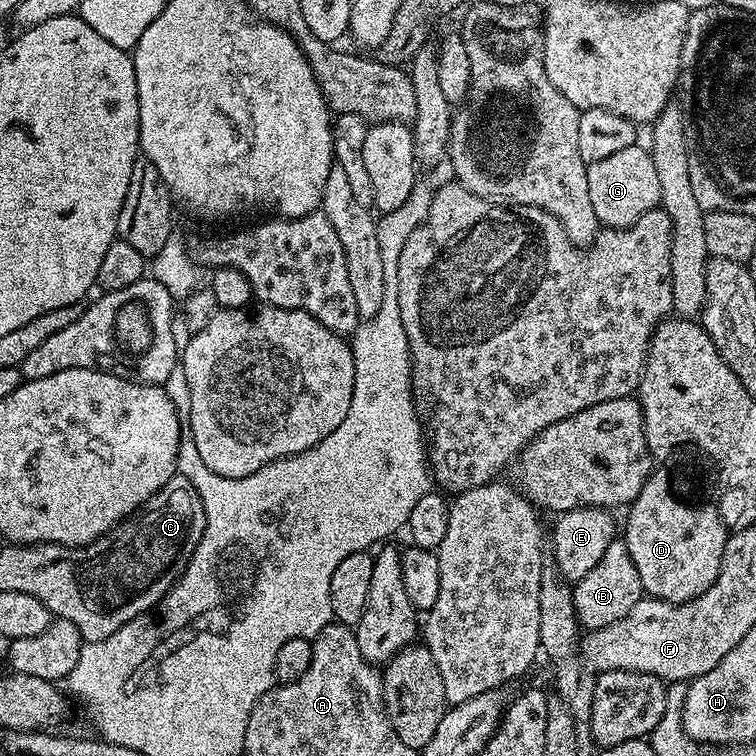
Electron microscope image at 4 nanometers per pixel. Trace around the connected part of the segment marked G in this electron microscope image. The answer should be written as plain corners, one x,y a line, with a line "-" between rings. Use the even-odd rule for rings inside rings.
639,143
626,146
624,150
615,151
606,158
588,164
586,170
586,183
590,190
590,202
594,206
597,221
606,228
629,228
646,210
654,210
660,203
658,190
658,174
655,173
654,158
647,147
640,148

